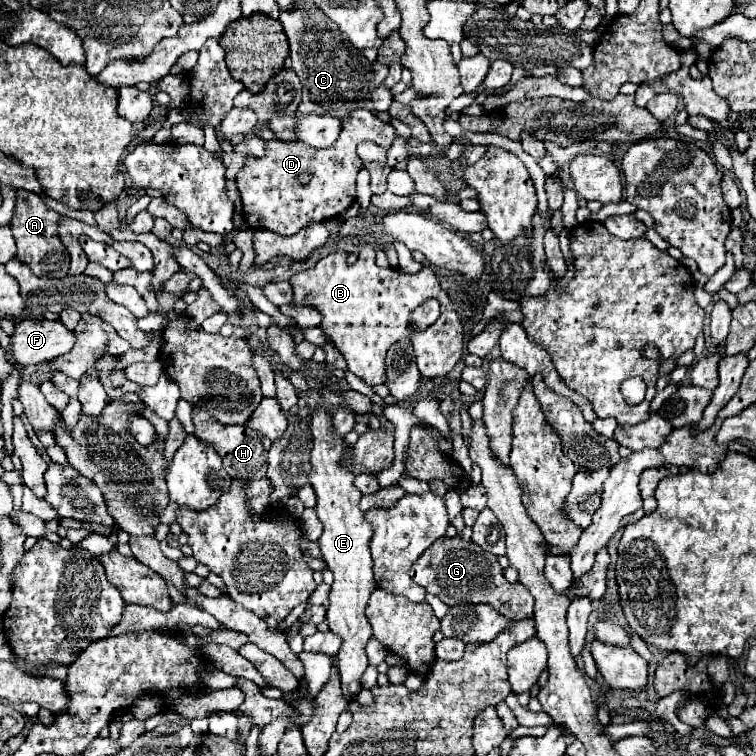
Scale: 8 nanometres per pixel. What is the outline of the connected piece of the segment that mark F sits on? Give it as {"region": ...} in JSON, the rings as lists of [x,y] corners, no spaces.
{"region":[[[25,318],[15,322],[15,332],[5,356],[11,358],[15,370],[33,368],[39,362],[51,362],[69,352],[75,344],[73,334],[61,322]]]}

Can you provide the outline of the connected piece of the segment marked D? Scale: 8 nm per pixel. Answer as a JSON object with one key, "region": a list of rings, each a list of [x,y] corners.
{"region":[[[355,110],[343,120],[341,136],[335,146],[317,150],[303,142],[267,142],[263,158],[249,156],[237,174],[237,188],[243,202],[243,220],[251,228],[271,230],[283,236],[299,232],[307,222],[325,222],[341,216],[355,202],[355,176],[363,162],[355,152],[359,142],[371,140],[389,148],[395,138],[395,128],[379,120],[369,110]]]}

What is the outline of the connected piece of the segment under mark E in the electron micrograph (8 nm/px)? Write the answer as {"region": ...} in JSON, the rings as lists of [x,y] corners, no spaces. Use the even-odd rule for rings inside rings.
{"region":[[[317,410],[311,416],[311,432],[313,432],[313,450],[311,450],[311,472],[309,482],[317,494],[317,518],[323,524],[323,534],[319,538],[319,548],[323,560],[335,574],[331,592],[329,592],[329,606],[327,606],[327,624],[333,634],[337,634],[343,644],[337,654],[337,668],[341,670],[341,688],[345,698],[355,700],[361,692],[361,676],[369,666],[365,644],[371,638],[371,624],[365,616],[365,608],[369,596],[373,594],[375,580],[373,580],[373,560],[369,554],[369,540],[371,540],[371,524],[363,520],[363,512],[359,510],[361,492],[353,486],[353,474],[347,468],[341,468],[339,460],[345,452],[343,438],[333,436],[331,430],[331,416],[325,410]]]}

